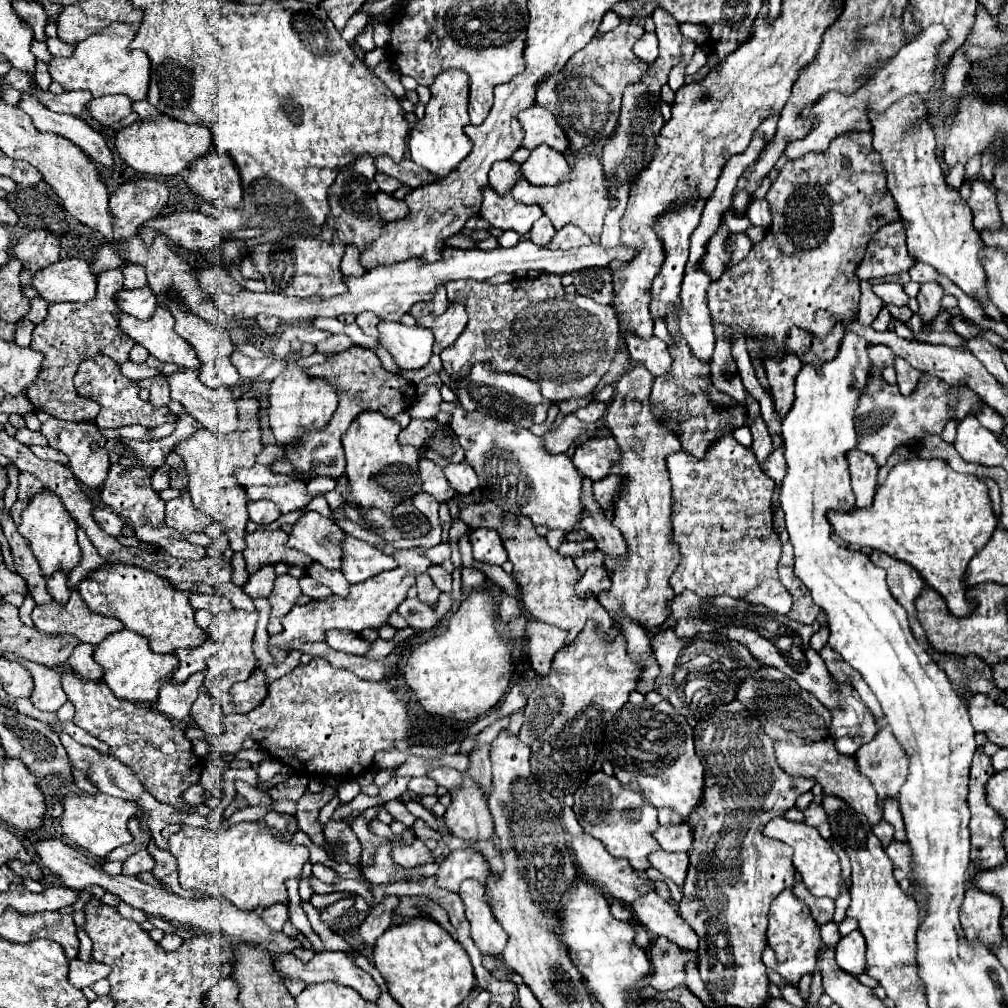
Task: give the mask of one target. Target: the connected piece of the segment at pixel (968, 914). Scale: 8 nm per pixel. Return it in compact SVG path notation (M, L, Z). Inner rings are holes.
M977 860L969 864L967 876L967 892L961 906L961 926L965 928L965 936L979 938L985 946L1001 942L1001 900L997 896L983 892L975 886L975 876L981 872Z

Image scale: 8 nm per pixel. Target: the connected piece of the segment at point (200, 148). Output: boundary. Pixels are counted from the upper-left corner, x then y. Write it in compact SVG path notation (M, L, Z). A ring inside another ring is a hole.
M159 114L149 120L137 120L135 124L119 130L115 138L115 146L119 150L119 156L135 170L143 174L155 174L155 176L177 176L189 166L205 156L209 150L213 150L213 136L207 126L201 124L187 124L181 120L173 120L165 114Z

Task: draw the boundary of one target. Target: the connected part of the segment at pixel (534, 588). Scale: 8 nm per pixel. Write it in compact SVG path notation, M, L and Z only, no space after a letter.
M483 500L481 504L467 504L459 510L461 520L469 528L493 528L499 532L505 550L509 554L509 560L513 564L513 578L517 580L521 588L521 604L523 608L533 614L541 622L551 622L559 626L561 630L569 632L567 644L575 640L575 634L583 630L587 620L597 622L597 630L601 636L615 636L613 620L607 614L607 610L597 604L593 594L587 594L587 598L581 598L573 592L573 584L579 580L579 570L573 564L573 558L561 556L557 550L553 550L545 538L541 538L533 526L533 522L525 516L515 516L515 514L505 514L499 506L495 506L491 500Z

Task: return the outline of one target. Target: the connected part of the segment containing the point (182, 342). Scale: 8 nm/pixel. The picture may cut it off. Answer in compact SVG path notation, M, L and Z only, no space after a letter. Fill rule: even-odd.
M157 308L149 320L137 320L129 314L121 314L119 318L121 330L147 348L155 358L185 368L201 368L201 360L197 358L193 346L175 332L175 318L169 310Z

